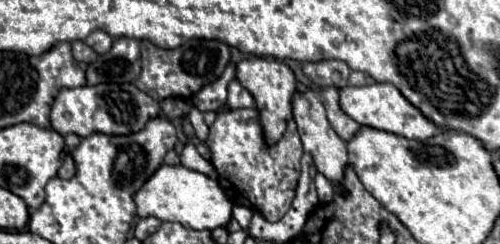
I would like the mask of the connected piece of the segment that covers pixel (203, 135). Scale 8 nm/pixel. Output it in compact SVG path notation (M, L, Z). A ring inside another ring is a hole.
M193 107L187 117L193 125L196 137L201 141L205 141L209 134L209 127L204 121L204 114L196 107Z

